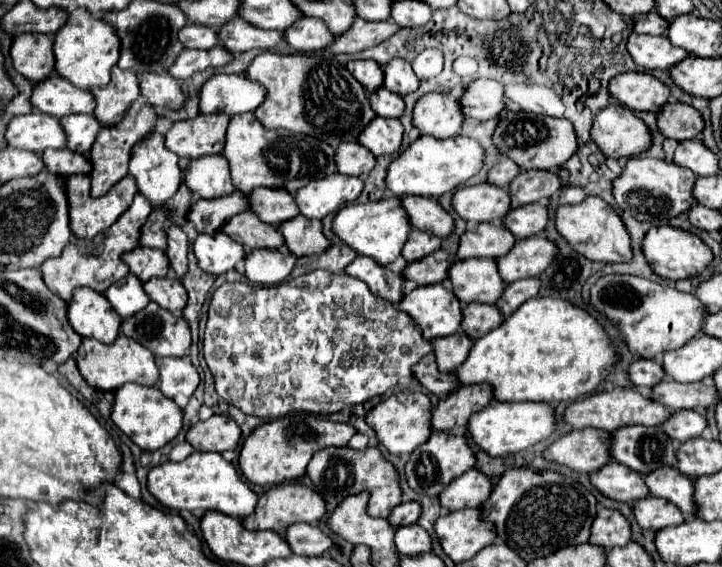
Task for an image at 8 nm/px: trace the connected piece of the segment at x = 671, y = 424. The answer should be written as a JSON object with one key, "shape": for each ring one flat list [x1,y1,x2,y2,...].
{"shape":[[676,410,672,416,662,424,662,430,678,442,686,442,702,434,706,426,706,418,694,410]]}

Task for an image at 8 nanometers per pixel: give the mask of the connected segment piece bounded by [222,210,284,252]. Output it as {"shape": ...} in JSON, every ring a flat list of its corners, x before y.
{"shape":[[250,210,236,214,230,218,222,232,230,236,234,242,242,244,246,252,254,248,282,248,282,234,278,234,276,226,264,224,258,220,256,214,250,214]]}

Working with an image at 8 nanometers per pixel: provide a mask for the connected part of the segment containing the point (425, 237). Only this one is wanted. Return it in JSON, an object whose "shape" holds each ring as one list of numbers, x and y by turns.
{"shape":[[410,230,406,244,402,248,402,256,406,258,406,262,416,262,424,256,428,256,430,252,438,250,442,244,440,238,434,238,432,234,422,234,422,230]]}

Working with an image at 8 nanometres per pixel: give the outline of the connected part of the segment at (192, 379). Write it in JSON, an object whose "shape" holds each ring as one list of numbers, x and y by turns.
{"shape":[[156,358,156,366,160,372,158,390,184,408,190,394,194,394,196,386,200,384,196,368,186,358]]}

